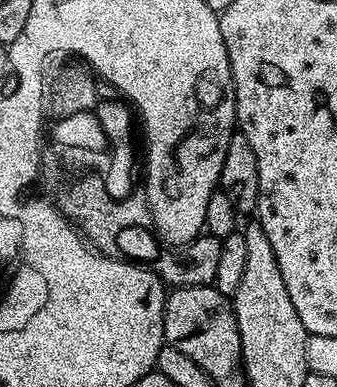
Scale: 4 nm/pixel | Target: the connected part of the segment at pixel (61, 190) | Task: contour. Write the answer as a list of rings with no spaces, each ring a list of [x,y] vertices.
[[[54,140],[44,144],[39,156],[40,182],[47,190],[53,191],[51,195],[55,207],[76,226],[94,250],[110,259],[120,259],[123,254],[118,245],[119,234],[135,230],[147,231],[154,226],[146,188],[137,187],[127,197],[113,199],[105,189],[100,174],[89,173],[73,179],[71,171],[78,157],[81,157],[81,151],[73,146]]]

